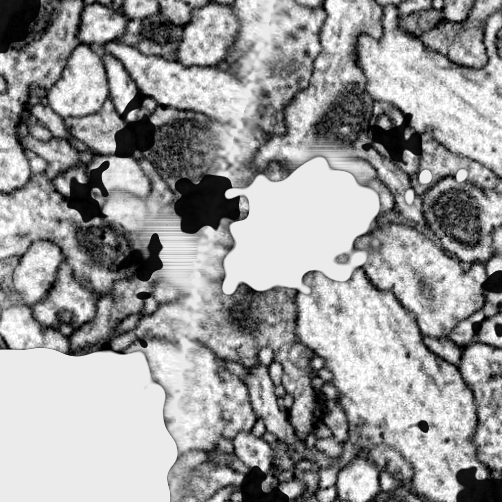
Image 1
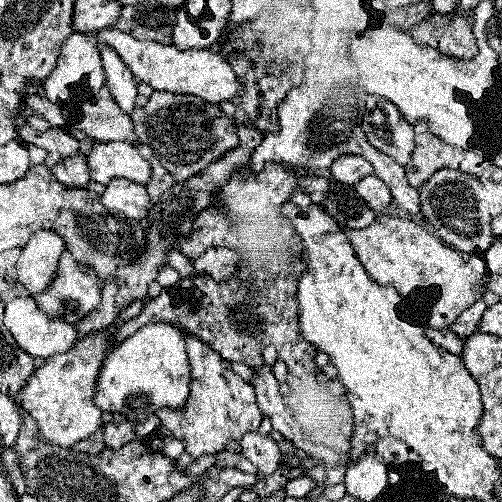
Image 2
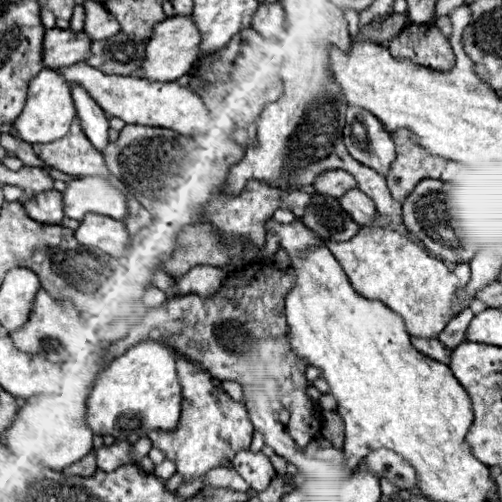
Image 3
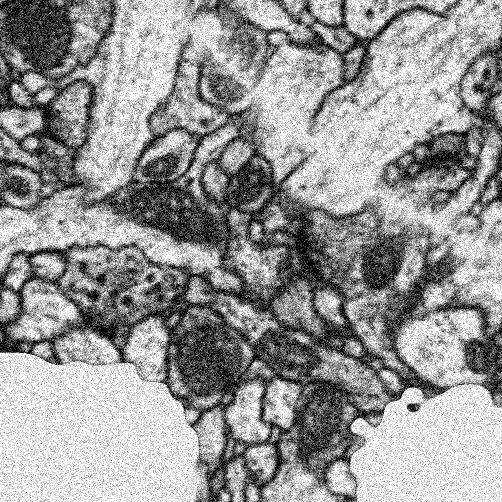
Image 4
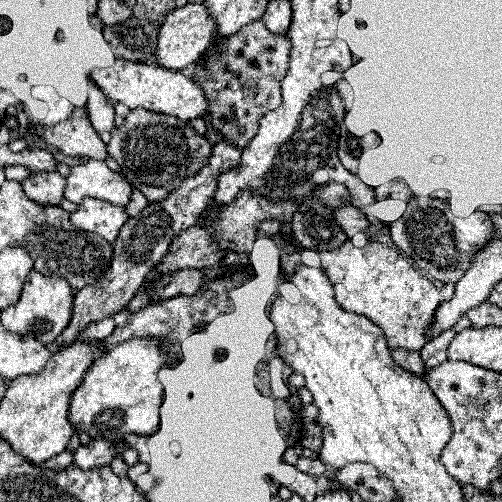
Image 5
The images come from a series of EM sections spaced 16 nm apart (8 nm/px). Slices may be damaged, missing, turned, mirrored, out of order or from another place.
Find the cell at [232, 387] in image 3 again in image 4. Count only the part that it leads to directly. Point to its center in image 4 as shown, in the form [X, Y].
[435, 254]

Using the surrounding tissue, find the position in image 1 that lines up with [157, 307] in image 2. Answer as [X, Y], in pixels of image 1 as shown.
[153, 322]

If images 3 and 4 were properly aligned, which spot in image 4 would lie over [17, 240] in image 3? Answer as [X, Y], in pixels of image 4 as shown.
[298, 485]

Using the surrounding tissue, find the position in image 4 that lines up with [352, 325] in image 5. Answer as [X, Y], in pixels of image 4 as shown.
[326, 127]

